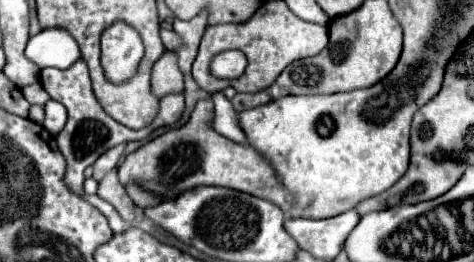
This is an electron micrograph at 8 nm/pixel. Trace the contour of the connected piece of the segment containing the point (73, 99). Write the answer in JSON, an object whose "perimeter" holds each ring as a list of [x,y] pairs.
{"perimeter":[[[84,60],[78,62],[78,66],[72,66],[70,70],[58,70],[58,68],[44,68],[40,72],[40,82],[44,86],[44,90],[56,100],[56,102],[62,102],[68,110],[68,122],[64,126],[64,130],[58,134],[56,142],[58,142],[58,148],[62,150],[66,162],[68,162],[68,168],[66,168],[66,184],[80,196],[84,196],[92,206],[96,206],[110,222],[110,228],[114,232],[124,232],[126,230],[126,222],[120,218],[120,214],[116,212],[116,208],[102,200],[100,196],[86,196],[84,190],[82,190],[82,184],[84,184],[84,168],[94,164],[98,156],[102,156],[108,148],[114,148],[122,142],[130,142],[130,140],[144,140],[148,138],[156,128],[160,126],[168,126],[168,124],[174,124],[180,120],[182,112],[184,112],[184,94],[166,94],[160,98],[160,110],[156,114],[156,118],[140,128],[140,130],[130,130],[126,126],[122,126],[120,122],[116,122],[112,116],[108,116],[104,112],[104,108],[98,104],[94,92],[92,92],[92,84],[90,84],[90,76],[88,76],[88,70],[86,70],[86,64]]]}

